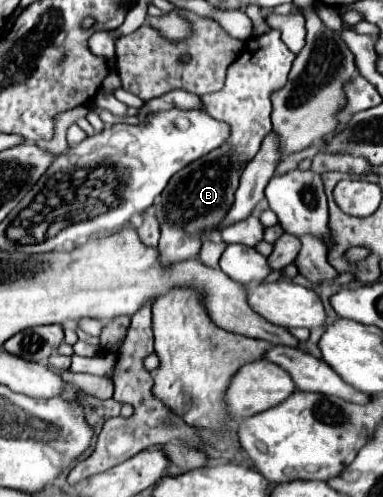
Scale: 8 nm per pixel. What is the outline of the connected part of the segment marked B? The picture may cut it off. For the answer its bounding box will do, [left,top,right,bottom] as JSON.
[154,29,296,267]

